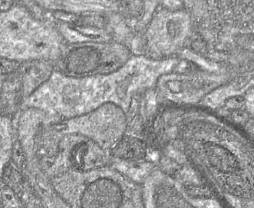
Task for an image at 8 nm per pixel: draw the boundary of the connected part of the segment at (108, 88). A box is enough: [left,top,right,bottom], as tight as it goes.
[19,55,179,119]

